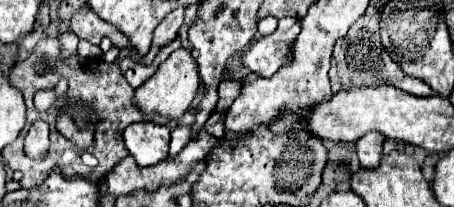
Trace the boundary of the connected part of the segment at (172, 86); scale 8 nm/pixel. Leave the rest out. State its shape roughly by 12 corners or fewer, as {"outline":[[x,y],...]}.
{"outline":[[177,49],[139,89],[147,117],[175,121],[199,83],[193,51]]}

